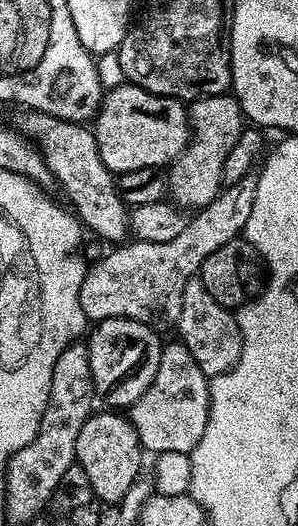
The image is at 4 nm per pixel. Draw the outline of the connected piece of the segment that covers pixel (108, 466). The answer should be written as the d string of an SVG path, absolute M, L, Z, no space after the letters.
M119 411L92 412L87 418L85 427L77 435L75 459L77 464L89 475L89 483L96 497L103 503L121 503L133 487L133 483L144 468L145 450L139 443L137 431L131 426L130 420Z

